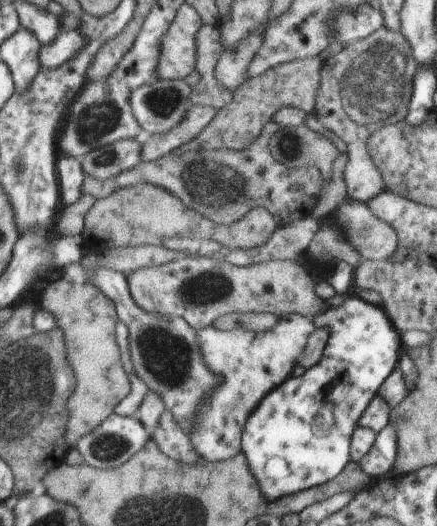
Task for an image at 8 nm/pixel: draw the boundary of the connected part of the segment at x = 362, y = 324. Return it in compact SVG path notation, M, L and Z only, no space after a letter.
M348 297L340 307L328 308L313 318L317 328L330 331L330 341L326 345L325 358L316 367L306 370L301 377L291 377L274 389L260 405L254 415L250 415L244 437L242 451L258 479L258 485L270 501L277 501L306 489L322 486L338 478L353 461L353 437L360 426L362 415L379 395L386 379L400 365L406 351L401 333L394 328L387 313L380 305L372 305L360 297Z

